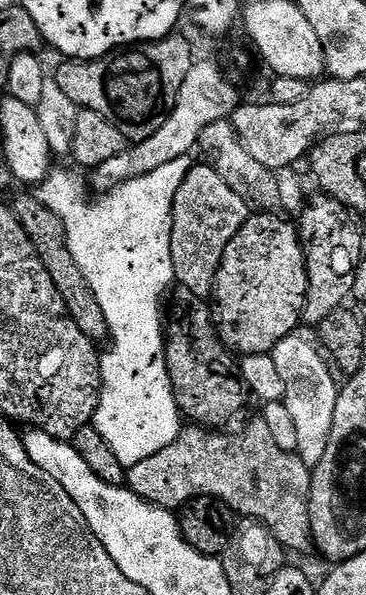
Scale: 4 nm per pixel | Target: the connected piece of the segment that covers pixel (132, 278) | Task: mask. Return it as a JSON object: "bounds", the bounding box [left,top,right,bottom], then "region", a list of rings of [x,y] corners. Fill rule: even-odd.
{"bounds":[35,155,194,469],"region":[[[189,155],[175,157],[175,161],[167,161],[167,165],[159,165],[159,169],[151,169],[151,173],[143,177],[128,179],[120,187],[108,188],[90,203],[85,196],[85,183],[76,175],[76,170],[50,170],[47,178],[35,191],[38,201],[47,205],[47,209],[54,211],[59,221],[63,221],[71,257],[75,257],[79,269],[83,269],[83,277],[87,277],[87,285],[91,285],[95,298],[99,300],[103,317],[107,317],[111,342],[108,344],[109,351],[102,350],[99,355],[101,400],[93,415],[92,426],[96,427],[103,441],[107,441],[107,445],[115,449],[115,457],[119,457],[126,469],[139,465],[143,457],[159,453],[159,449],[167,449],[167,445],[171,445],[171,441],[175,441],[177,434],[183,430],[183,416],[175,401],[165,360],[166,320],[163,318],[161,298],[170,294],[175,283],[171,261],[175,193],[179,193],[179,185],[183,185],[193,166],[194,160]]]}

